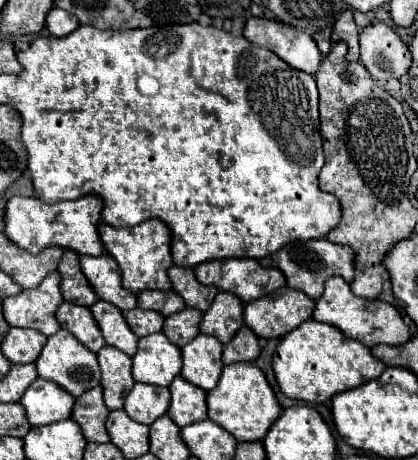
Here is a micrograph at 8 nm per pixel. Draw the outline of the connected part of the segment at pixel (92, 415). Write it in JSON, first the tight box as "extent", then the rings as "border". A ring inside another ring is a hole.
{"extent":[70,386,110,444],"border":[[[96,386],[76,398],[70,418],[82,428],[82,434],[88,442],[104,444],[104,442],[110,442],[108,432],[104,428],[106,416],[108,416],[108,408],[104,406],[104,400],[102,400],[102,388]]]}

